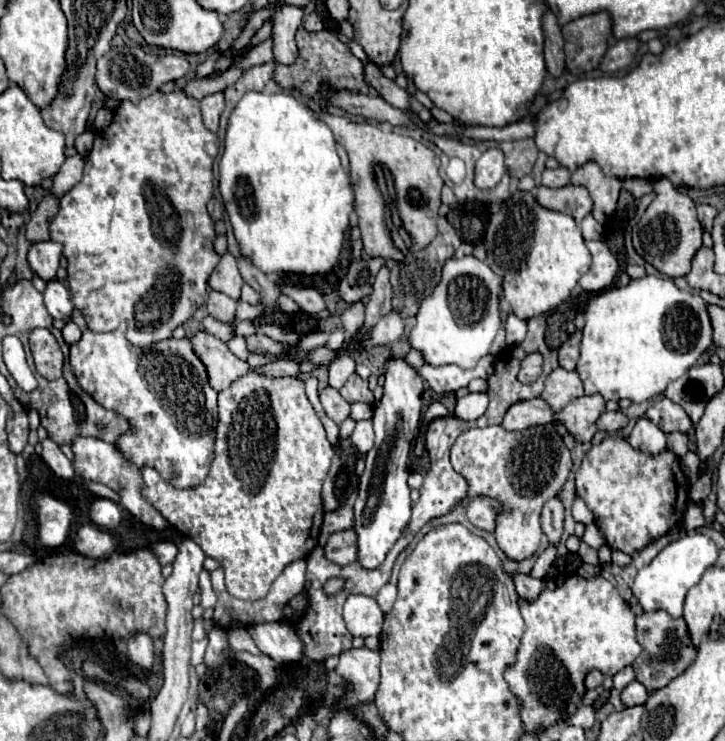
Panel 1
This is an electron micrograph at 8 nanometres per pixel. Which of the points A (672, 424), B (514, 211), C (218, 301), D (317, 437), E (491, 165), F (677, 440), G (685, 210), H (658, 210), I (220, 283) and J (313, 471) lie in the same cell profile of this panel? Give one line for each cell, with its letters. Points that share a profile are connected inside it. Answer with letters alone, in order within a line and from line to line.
A
B
C
D J
E
F
G H
I

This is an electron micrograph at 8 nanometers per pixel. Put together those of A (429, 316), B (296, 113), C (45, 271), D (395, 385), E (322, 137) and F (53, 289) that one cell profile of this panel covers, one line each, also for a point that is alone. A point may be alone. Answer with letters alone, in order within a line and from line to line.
A
B E
C
D
F

